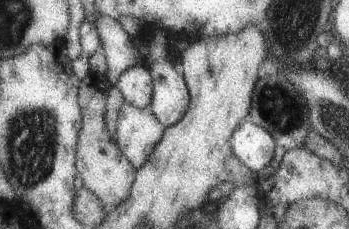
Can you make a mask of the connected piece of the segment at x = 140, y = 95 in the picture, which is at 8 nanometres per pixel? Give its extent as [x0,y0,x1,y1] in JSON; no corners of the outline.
[117,64,152,108]

